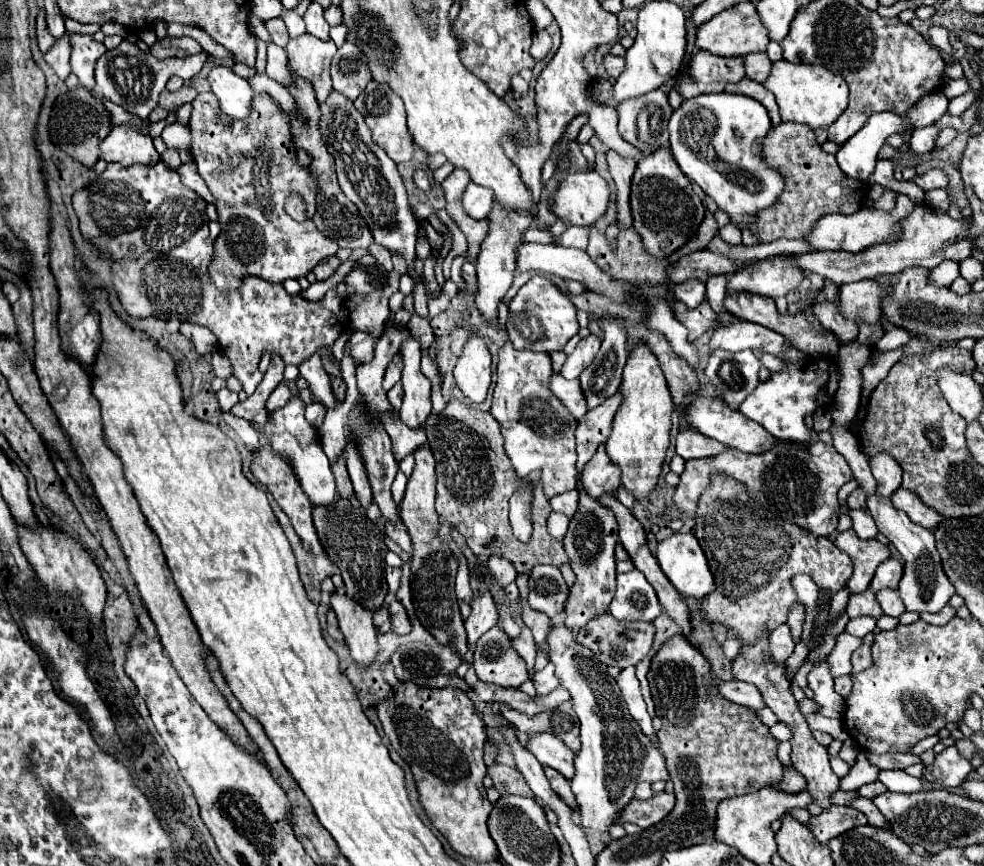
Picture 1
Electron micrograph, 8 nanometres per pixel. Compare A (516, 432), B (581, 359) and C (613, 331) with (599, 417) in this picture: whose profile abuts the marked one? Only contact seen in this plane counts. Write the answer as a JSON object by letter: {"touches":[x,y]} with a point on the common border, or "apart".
{"A":{"touches":[576,451]},"B":"apart","C":{"touches":[602,402]}}

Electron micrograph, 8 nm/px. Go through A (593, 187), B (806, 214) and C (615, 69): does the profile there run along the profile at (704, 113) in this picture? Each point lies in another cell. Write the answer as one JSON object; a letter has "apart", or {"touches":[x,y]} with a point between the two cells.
{"A":"apart","B":{"touches":[782,191]},"C":"apart"}

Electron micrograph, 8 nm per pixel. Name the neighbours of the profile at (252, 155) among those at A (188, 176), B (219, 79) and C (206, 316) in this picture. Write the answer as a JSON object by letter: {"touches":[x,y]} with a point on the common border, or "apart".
{"A":{"touches":[204,182]},"B":{"touches":[228,114]},"C":{"touches":[239,280]}}

